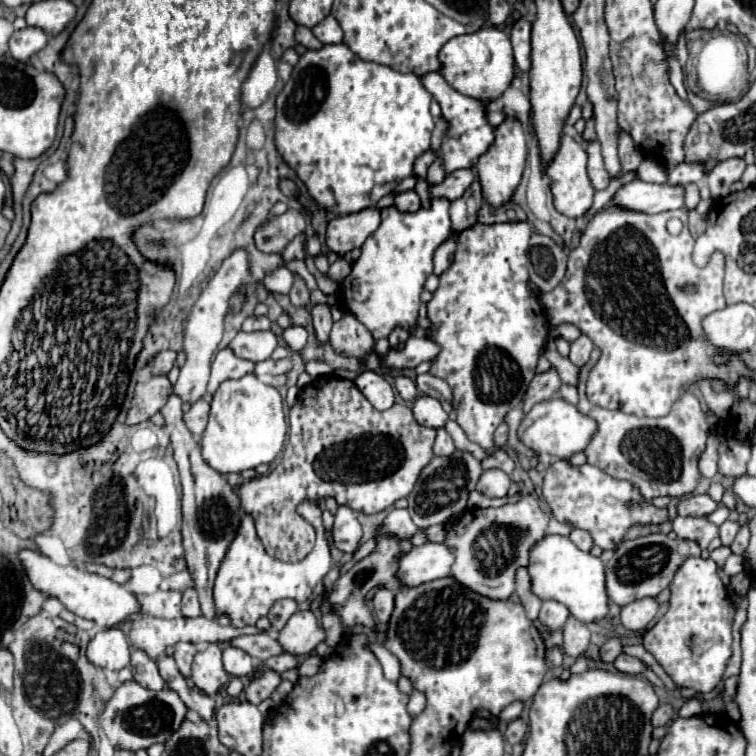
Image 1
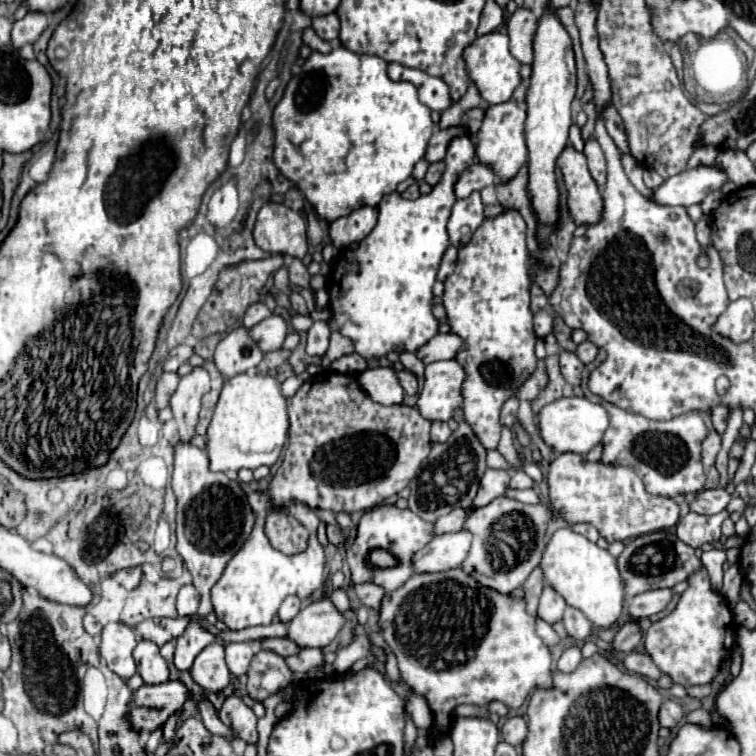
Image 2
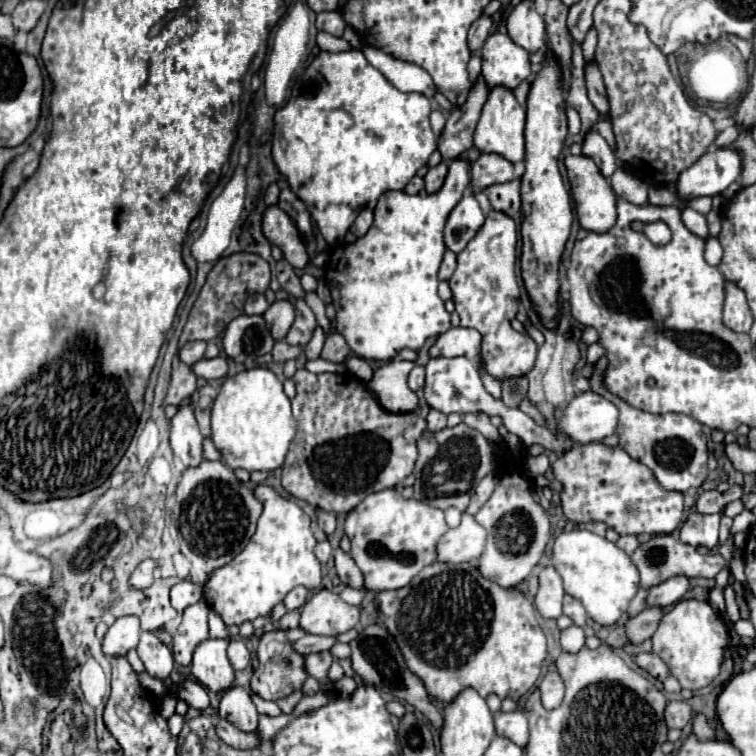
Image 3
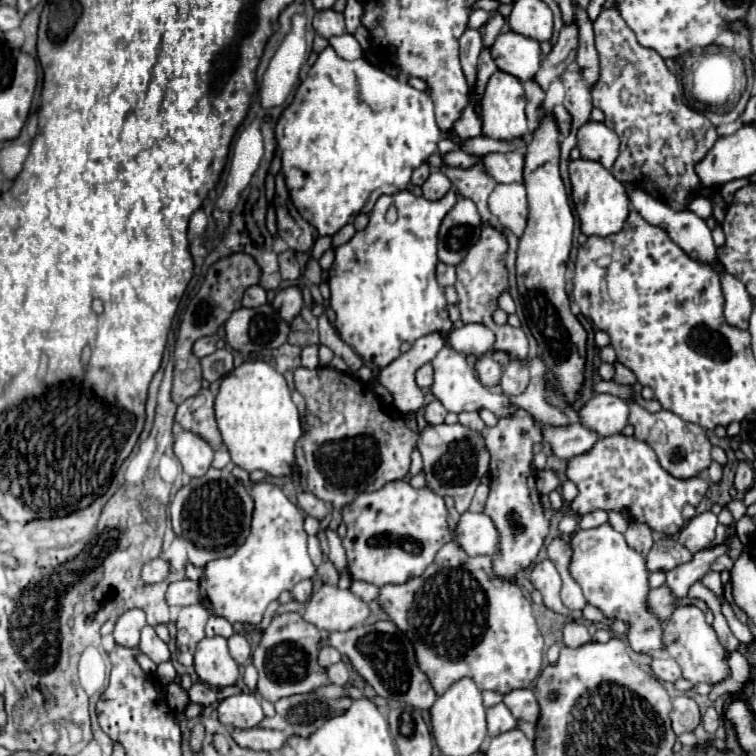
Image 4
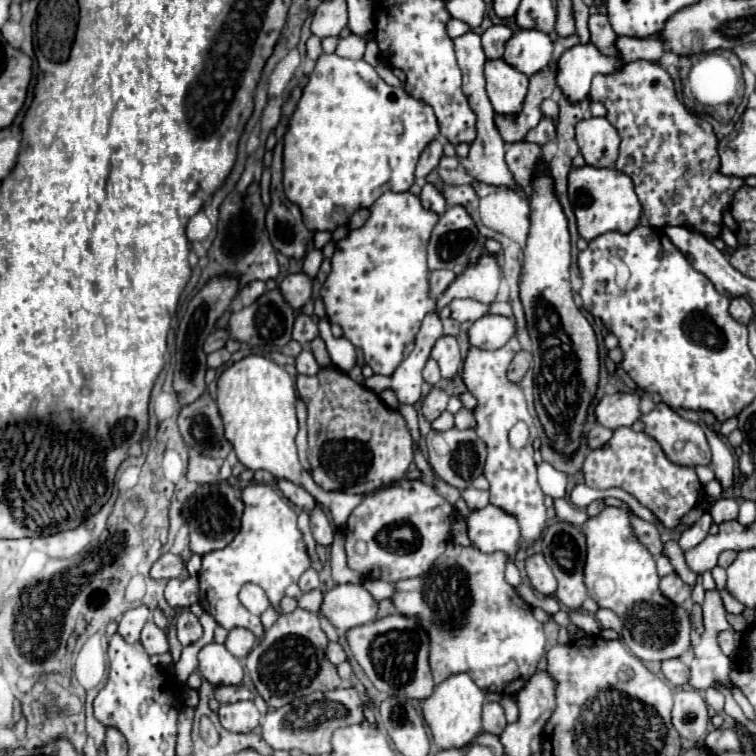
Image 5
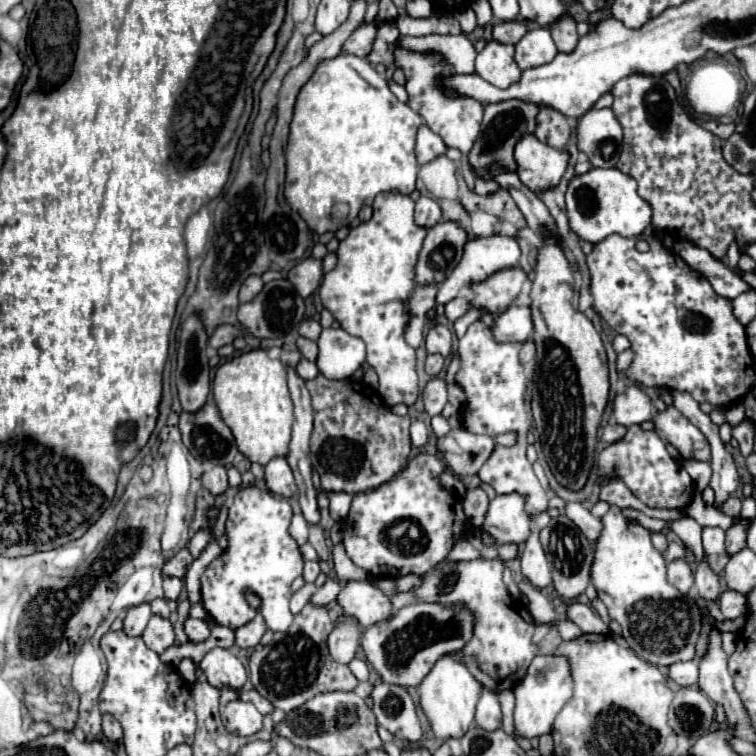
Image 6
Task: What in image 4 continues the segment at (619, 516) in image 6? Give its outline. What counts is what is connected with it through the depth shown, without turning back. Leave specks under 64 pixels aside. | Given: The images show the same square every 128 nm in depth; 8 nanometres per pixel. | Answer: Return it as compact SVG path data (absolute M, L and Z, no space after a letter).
M610 522L590 528L578 530L572 538L572 562L570 574L580 584L584 598L588 604L600 608L606 616L618 618L628 624L628 638L646 638L646 640L628 640L634 652L652 654L656 650L664 650L664 622L656 618L656 614L648 608L648 568L646 560L640 552L632 550L624 534L616 532Z

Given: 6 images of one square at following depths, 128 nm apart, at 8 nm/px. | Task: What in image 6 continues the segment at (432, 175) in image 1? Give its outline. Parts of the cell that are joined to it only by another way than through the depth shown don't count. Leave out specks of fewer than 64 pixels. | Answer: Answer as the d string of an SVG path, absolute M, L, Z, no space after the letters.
M422 196L416 202L416 212L414 212L416 224L420 224L422 228L432 228L432 226L436 226L440 222L440 218L442 218L442 210L432 198Z

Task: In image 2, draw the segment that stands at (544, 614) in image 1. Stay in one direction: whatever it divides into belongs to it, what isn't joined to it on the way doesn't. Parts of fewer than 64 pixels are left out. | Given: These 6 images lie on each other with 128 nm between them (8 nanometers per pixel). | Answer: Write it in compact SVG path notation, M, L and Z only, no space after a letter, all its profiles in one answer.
M546 584L544 590L542 590L542 596L540 596L538 616L540 616L542 620L546 620L548 624L554 624L554 622L562 620L564 608L566 608L564 598L562 598L550 584Z

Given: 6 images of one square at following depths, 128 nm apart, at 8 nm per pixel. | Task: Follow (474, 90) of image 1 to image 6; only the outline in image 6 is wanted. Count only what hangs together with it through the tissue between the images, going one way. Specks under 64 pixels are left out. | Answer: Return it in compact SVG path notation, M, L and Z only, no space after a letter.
M548 28L528 30L528 34L516 44L516 62L522 70L548 64L556 54L558 50Z

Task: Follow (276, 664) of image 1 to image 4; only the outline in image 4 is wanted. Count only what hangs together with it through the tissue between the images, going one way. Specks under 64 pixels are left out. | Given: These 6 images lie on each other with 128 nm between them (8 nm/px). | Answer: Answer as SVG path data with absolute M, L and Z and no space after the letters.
M322 646L322 648L320 648L320 656L318 656L318 660L320 660L320 666L328 668L330 664L334 664L334 662L340 662L340 652L336 652L336 648Z

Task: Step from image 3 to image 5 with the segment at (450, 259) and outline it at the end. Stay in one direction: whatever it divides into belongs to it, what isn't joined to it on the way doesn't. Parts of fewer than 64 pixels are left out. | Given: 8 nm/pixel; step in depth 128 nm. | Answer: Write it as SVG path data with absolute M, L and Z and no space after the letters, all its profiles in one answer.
M434 270L430 272L430 296L432 298L438 298L446 288L448 284L454 280L454 272L450 270Z

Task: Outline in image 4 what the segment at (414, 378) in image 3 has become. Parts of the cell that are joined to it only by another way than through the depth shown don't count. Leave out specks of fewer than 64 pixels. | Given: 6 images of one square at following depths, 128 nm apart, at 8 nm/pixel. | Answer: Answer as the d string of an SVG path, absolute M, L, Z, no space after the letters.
M424 364L424 366L416 372L416 382L418 382L420 388L430 388L430 386L432 386L432 380L434 380L432 364Z

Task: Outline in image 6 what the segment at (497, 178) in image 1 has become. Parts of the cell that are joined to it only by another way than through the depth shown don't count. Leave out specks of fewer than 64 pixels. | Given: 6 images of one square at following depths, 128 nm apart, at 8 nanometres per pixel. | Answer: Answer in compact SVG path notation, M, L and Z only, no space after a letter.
M490 40L476 56L476 74L498 88L508 88L514 84L522 74L514 60L514 46Z

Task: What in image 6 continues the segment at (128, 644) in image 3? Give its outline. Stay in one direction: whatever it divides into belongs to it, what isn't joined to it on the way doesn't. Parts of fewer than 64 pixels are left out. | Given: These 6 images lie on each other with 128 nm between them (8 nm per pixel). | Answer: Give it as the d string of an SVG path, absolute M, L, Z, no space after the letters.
M140 604L140 606L130 608L124 618L124 632L128 636L140 636L144 632L150 616L152 616L150 604Z

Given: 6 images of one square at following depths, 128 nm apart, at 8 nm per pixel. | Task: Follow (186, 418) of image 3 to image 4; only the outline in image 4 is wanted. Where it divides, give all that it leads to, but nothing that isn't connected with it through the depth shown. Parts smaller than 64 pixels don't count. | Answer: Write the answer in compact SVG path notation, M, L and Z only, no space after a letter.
M186 430L176 434L174 454L182 462L184 472L190 478L204 476L208 472L208 468L212 466L212 458L214 458L214 450L210 448L210 444L204 442L200 436L186 432Z

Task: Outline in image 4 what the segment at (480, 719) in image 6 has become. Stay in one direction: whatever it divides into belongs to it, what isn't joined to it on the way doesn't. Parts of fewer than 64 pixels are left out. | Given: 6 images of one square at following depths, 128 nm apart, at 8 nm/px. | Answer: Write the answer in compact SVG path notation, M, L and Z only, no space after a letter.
M496 704L496 706L488 708L486 722L488 722L488 736L492 736L492 738L516 728L516 718L510 714L510 710L504 704Z

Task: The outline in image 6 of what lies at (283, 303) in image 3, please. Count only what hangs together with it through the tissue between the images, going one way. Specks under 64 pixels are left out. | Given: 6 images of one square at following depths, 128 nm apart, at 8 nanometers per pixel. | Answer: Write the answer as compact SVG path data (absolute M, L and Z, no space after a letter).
M304 258L302 262L298 262L290 272L288 278L292 280L292 284L296 286L298 294L302 298L308 298L320 284L324 272L322 272L322 260L316 258Z

